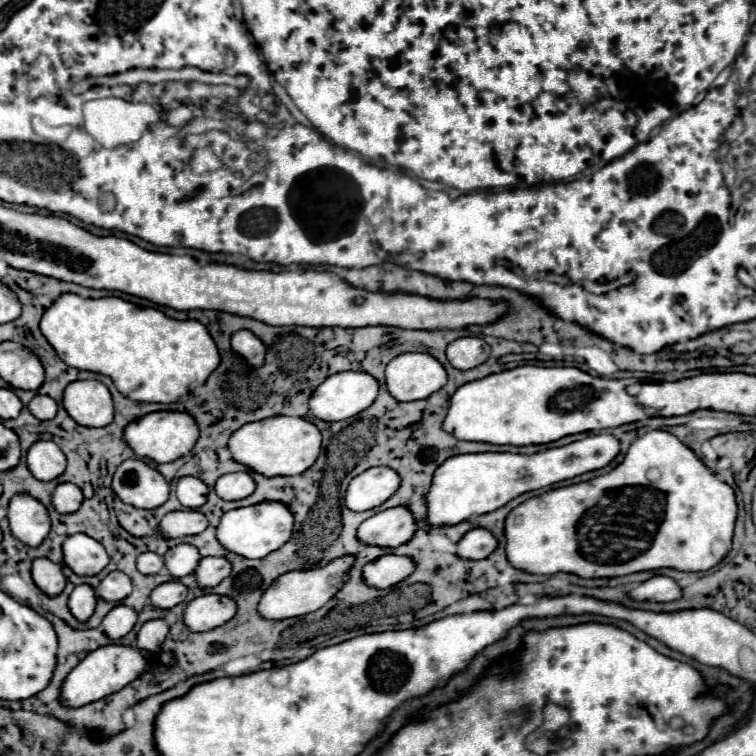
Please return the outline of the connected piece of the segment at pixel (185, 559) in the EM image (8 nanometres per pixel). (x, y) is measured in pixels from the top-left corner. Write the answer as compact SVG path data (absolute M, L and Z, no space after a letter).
M191 543L175 545L163 557L165 557L165 569L177 579L193 573L197 569L197 563L201 561L197 547L193 547Z

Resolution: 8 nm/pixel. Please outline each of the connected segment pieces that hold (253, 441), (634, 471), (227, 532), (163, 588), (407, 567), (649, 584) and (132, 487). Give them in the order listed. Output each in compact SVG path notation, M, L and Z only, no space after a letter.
M275 415L269 419L247 423L239 431L235 431L229 439L229 445L231 445L229 451L235 461L243 463L245 467L265 477L299 475L317 461L321 453L321 441L323 441L321 431L311 421L301 417Z
M647 431L631 443L625 459L609 473L589 483L551 489L515 507L505 519L507 559L517 569L541 575L563 571L579 577L621 577L661 567L707 571L729 553L735 519L735 491L719 481L717 475L675 435L667 431Z
M277 501L257 503L251 507L227 511L217 527L219 543L225 549L243 555L247 559L261 559L271 551L283 547L289 541L291 533L293 533L293 513L289 511L289 507L285 507L285 503L277 503Z
M167 581L163 585L159 585L153 593L151 593L151 603L159 609L171 609L179 603L183 603L187 597L187 587L181 581Z
M383 555L371 563L367 563L363 567L363 577L367 581L367 585L377 587L377 589L387 589L393 587L397 583L401 583L403 579L407 579L411 573L415 571L415 563L413 559L405 557L405 555Z
M655 575L649 581L641 583L639 587L631 589L629 595L637 601L675 601L681 599L681 585L665 575Z
M127 459L117 467L113 491L123 503L141 509L155 509L169 499L167 479L141 459Z

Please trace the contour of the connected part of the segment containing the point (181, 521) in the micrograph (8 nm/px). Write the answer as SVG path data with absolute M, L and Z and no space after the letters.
M197 509L173 511L173 513L167 513L165 519L161 521L161 533L165 537L197 535L197 533L205 531L207 525L209 525L209 519L205 519L205 515L201 515L201 511L197 511Z

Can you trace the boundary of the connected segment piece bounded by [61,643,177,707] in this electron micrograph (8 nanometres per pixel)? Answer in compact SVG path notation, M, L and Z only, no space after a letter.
M105 645L99 647L97 651L91 651L65 679L63 687L61 687L61 701L69 707L81 707L87 703L93 703L97 699L103 699L105 695L117 693L121 691L125 685L129 685L133 679L141 677L145 671L149 671L149 667L155 665L167 665L171 667L173 663L177 663L177 659L173 659L173 651L159 651L159 653L147 653L141 651L137 647L127 647L127 645Z

